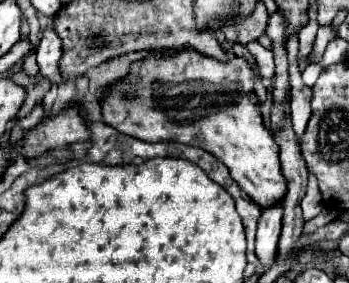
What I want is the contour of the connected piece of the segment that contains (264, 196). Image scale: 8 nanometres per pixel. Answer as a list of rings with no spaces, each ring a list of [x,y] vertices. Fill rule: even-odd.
[[[193,48],[177,50],[173,56],[149,56],[135,62],[121,82],[107,86],[107,96],[101,100],[103,122],[143,142],[181,142],[213,154],[229,168],[241,190],[265,208],[273,200],[283,202],[285,176],[279,166],[277,144],[263,124],[253,84],[253,70],[239,56],[227,60],[225,66]],[[237,84],[243,86],[239,96],[223,92]],[[127,90],[135,90],[135,96],[125,98]]]

